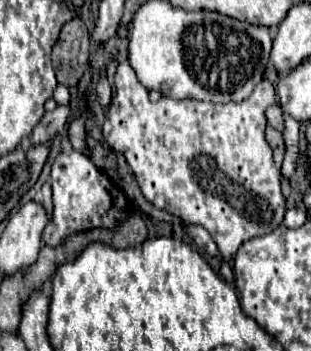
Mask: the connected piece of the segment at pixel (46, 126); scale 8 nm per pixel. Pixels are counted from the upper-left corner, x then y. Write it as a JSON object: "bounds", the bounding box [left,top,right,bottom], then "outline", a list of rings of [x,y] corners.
{"bounds":[32,107,70,145],"outline":[[[56,107],[54,111],[46,113],[32,131],[32,145],[42,145],[52,141],[58,133],[64,131],[68,117],[70,117],[70,107]]]}

